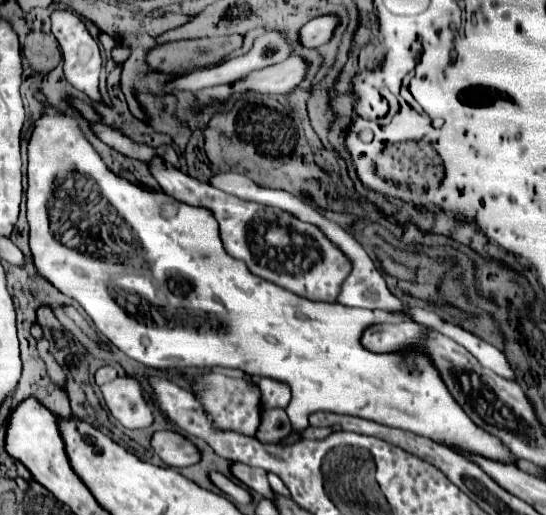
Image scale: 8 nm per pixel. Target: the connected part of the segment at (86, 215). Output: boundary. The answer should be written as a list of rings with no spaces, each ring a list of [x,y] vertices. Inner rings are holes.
[[[35,91],[35,99],[43,107],[27,145],[27,221],[35,267],[45,279],[59,287],[59,291],[75,299],[93,319],[97,331],[125,355],[155,369],[223,365],[243,369],[249,375],[285,381],[293,391],[287,415],[295,433],[279,441],[281,445],[291,445],[291,441],[301,439],[299,433],[307,429],[307,417],[311,413],[327,411],[411,431],[449,449],[479,453],[505,465],[519,461],[495,435],[479,429],[467,413],[463,413],[425,351],[413,347],[401,353],[371,353],[363,349],[359,337],[367,325],[381,321],[403,323],[407,321],[403,311],[399,311],[399,315],[369,309],[357,311],[355,307],[339,303],[299,297],[271,281],[263,281],[263,277],[253,275],[243,261],[223,249],[219,223],[207,209],[183,205],[183,201],[175,201],[163,191],[145,189],[115,175],[87,141],[79,117],[51,107],[43,91]],[[121,293],[135,295],[137,301],[121,299]]]

